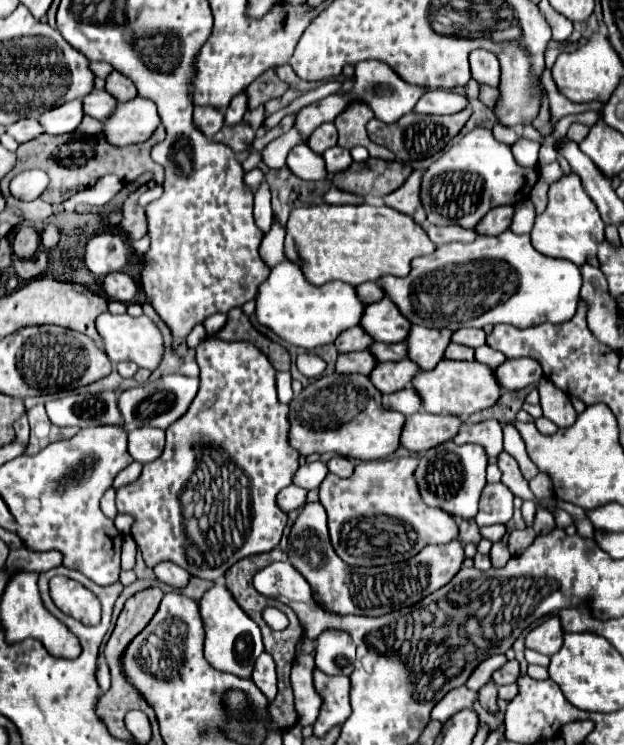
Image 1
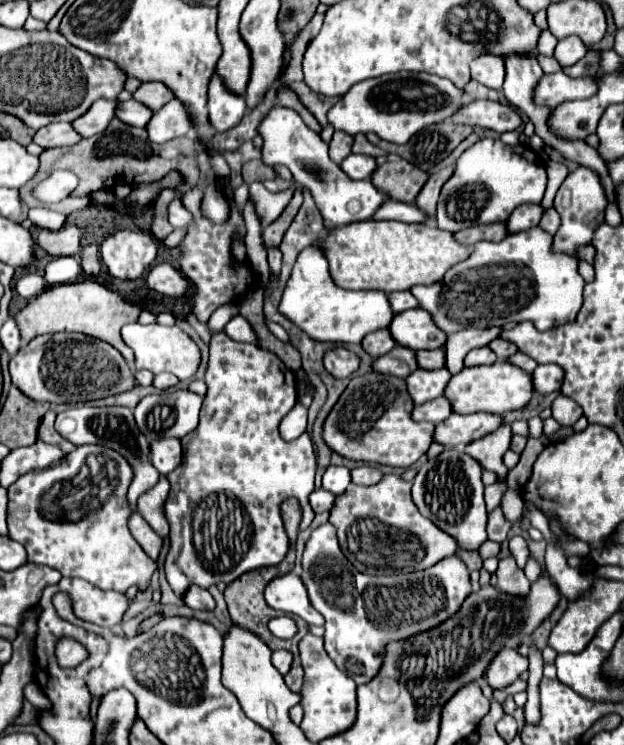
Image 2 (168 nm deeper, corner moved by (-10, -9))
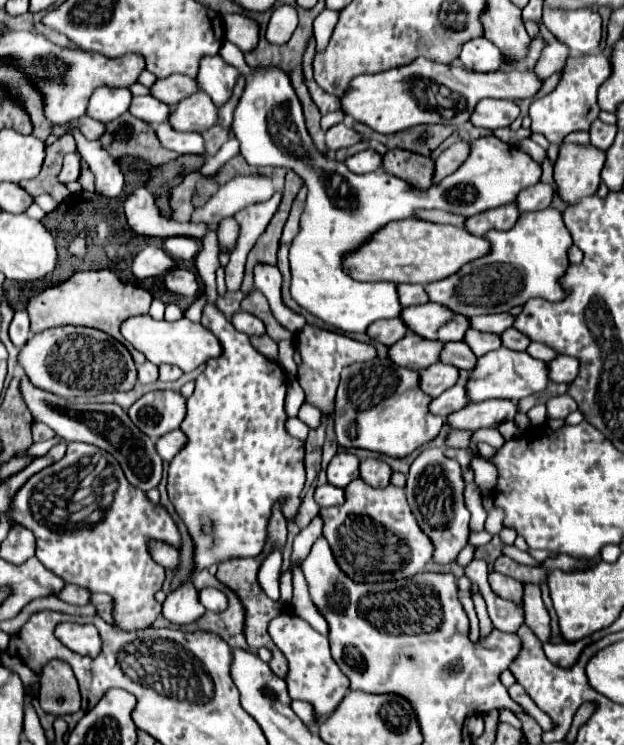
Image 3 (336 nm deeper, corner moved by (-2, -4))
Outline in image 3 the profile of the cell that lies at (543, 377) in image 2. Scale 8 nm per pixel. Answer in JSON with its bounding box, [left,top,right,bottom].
[548,356,580,384]

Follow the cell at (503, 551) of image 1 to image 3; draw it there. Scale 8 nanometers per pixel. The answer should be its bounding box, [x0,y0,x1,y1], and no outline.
[488,572,524,604]

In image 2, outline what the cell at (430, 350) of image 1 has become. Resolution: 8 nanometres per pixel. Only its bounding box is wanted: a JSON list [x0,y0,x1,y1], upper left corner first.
[444,327,500,375]

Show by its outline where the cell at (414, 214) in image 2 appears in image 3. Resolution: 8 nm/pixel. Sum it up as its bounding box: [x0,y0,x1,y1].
[416,210,466,226]

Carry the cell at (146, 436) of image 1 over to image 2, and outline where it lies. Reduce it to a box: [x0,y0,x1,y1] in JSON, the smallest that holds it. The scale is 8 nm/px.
[150,439,182,475]

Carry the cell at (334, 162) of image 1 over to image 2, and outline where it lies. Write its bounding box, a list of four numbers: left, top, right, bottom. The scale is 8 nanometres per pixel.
[340,155,376,179]

